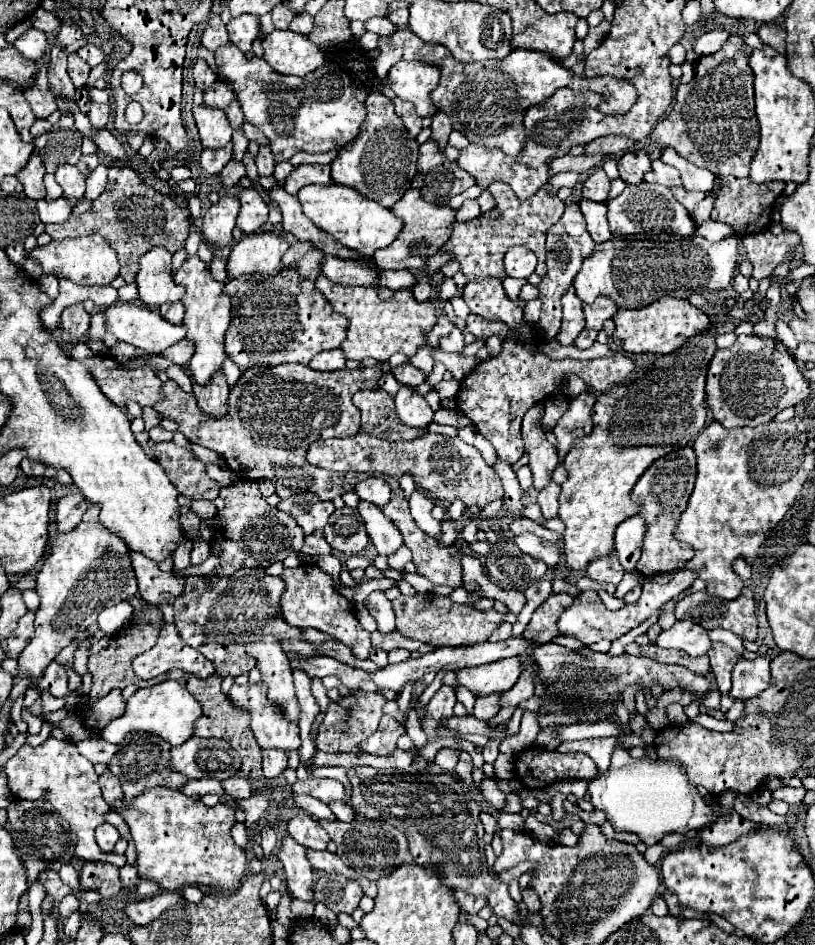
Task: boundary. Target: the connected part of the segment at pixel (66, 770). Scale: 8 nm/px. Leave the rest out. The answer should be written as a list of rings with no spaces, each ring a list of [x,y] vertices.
[[[48,738],[44,744],[32,748],[24,744],[16,756],[6,762],[6,778],[12,796],[20,800],[48,800],[68,822],[70,830],[78,836],[76,856],[90,862],[109,862],[118,867],[126,864],[126,856],[115,853],[102,854],[96,840],[94,830],[104,824],[104,816],[110,806],[102,798],[102,790],[98,786],[98,774],[90,760],[86,760],[72,742]]]

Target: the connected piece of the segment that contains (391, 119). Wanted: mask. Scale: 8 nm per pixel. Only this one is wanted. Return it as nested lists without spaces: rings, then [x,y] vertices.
[[[368,94],[366,98],[366,122],[360,126],[360,134],[348,142],[332,162],[332,180],[342,186],[350,186],[360,194],[390,208],[412,184],[418,160],[418,142],[408,136],[402,118],[396,116],[394,104],[384,94]]]

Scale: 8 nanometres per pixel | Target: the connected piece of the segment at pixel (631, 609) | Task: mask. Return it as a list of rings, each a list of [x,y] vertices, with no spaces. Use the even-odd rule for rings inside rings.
[[[682,570],[682,572],[670,574],[668,584],[658,584],[658,582],[646,580],[640,600],[638,600],[636,604],[626,604],[622,610],[616,610],[616,612],[608,610],[608,608],[602,604],[602,600],[598,598],[598,594],[596,594],[594,590],[586,590],[586,592],[584,592],[582,596],[578,596],[578,598],[574,600],[574,604],[572,604],[568,610],[564,610],[564,614],[560,616],[560,620],[558,620],[560,632],[562,632],[564,636],[574,636],[574,638],[582,640],[586,646],[590,646],[590,644],[594,644],[594,642],[600,642],[602,638],[606,638],[606,640],[616,640],[616,638],[624,636],[626,632],[630,632],[632,628],[636,628],[640,622],[644,622],[644,620],[646,620],[654,610],[658,610],[664,602],[672,600],[674,596],[678,596],[678,594],[684,592],[684,590],[688,590],[688,588],[694,584],[696,578],[698,578],[696,572],[692,572],[692,570]]]

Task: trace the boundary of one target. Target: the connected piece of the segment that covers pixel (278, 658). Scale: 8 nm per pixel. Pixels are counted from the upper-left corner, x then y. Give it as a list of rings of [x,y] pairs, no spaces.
[[[264,636],[246,644],[246,652],[256,658],[256,668],[262,672],[262,682],[268,686],[268,698],[282,708],[286,718],[298,720],[300,704],[292,686],[292,668],[280,642],[272,636]]]

